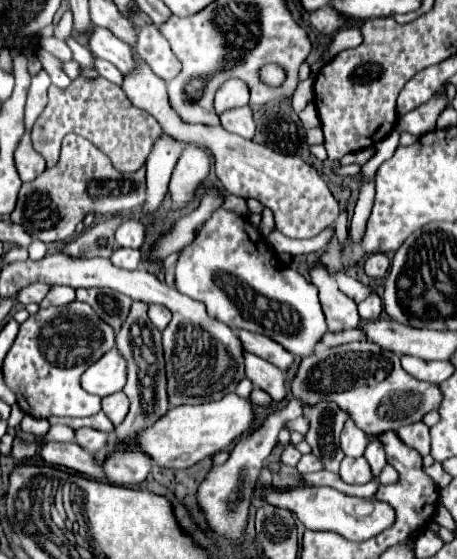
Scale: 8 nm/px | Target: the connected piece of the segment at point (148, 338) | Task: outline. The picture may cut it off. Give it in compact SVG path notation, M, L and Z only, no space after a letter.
M132 302L128 318L122 324L120 332L116 334L116 348L122 354L122 358L126 358L126 368L128 368L128 380L126 380L126 386L124 386L122 392L130 398L130 412L114 432L114 436L120 444L128 436L134 436L136 432L140 432L142 428L152 426L168 410L166 372L164 372L160 330L150 322L146 310L148 310L148 304Z

